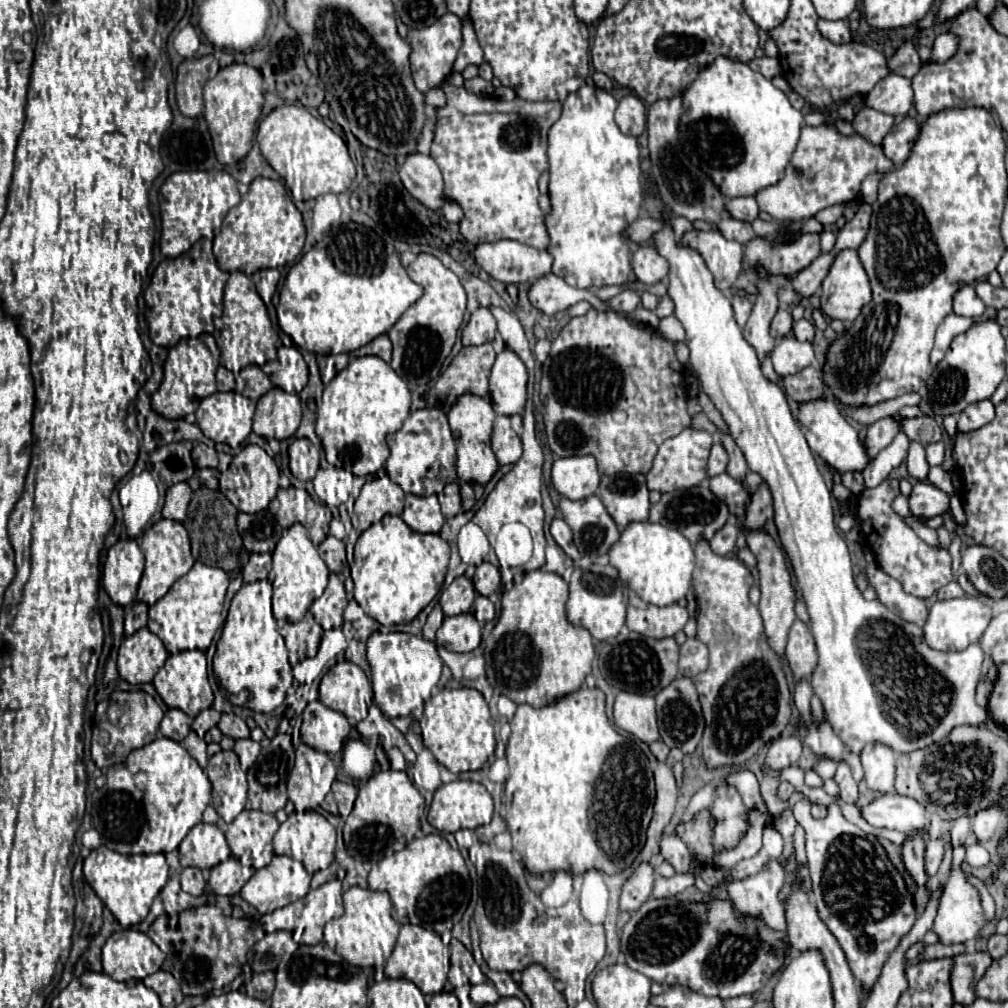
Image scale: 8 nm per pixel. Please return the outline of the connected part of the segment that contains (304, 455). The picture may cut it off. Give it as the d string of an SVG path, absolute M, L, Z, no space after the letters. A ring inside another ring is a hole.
M306 438L295 439L288 449L289 468L300 481L312 480L320 467L320 452Z

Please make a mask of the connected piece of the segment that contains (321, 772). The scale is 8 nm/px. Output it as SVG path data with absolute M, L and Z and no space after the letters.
M308 745L296 749L296 763L288 776L288 799L296 811L318 809L336 779L336 765L330 755Z

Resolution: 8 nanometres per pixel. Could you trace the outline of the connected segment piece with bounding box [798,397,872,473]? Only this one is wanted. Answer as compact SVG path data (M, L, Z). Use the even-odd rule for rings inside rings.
M816 399L816 403L802 403L798 411L798 421L802 427L802 433L808 439L810 449L814 449L828 465L832 465L836 471L864 471L872 463L872 455L868 455L868 449L864 441L860 439L858 431L840 415L834 399Z

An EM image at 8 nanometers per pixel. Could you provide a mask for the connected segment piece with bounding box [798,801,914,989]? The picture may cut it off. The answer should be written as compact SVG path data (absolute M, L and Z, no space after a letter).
M836 801L828 807L828 815L824 819L808 817L798 823L804 827L806 833L808 871L812 879L812 893L814 893L814 903L818 907L818 915L828 927L828 931L836 937L860 985L870 989L876 983L884 961L896 949L900 937L908 933L910 927L914 925L914 905L908 897L906 883L900 877L900 873L894 869L890 859L886 857L878 839L874 835L866 835L860 827L850 823L842 815L842 809Z

